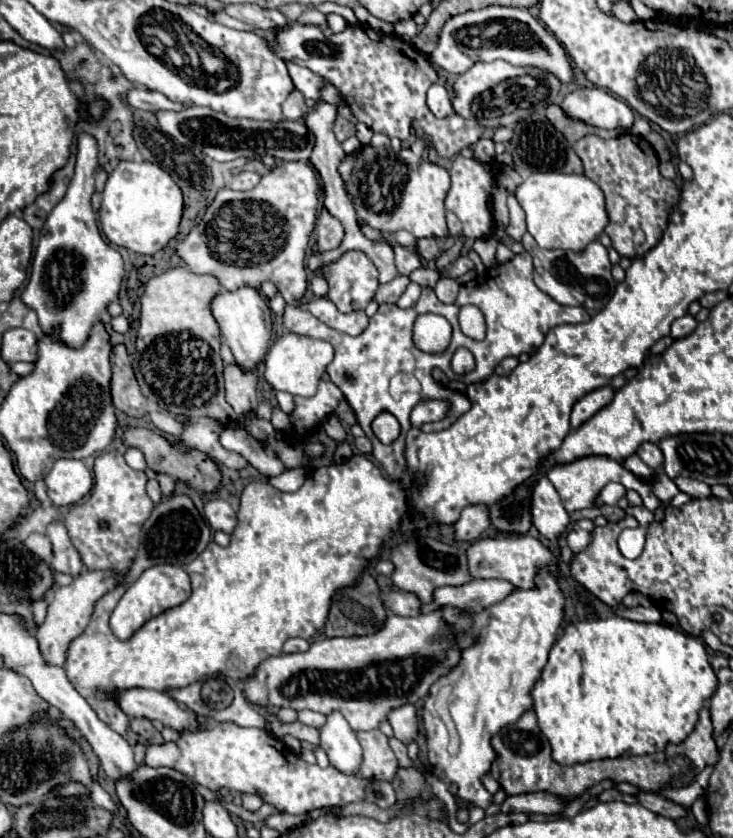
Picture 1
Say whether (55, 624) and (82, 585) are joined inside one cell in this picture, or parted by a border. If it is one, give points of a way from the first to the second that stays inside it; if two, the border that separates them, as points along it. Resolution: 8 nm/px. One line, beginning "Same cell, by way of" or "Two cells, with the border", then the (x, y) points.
Same cell, by way of (78, 612)

